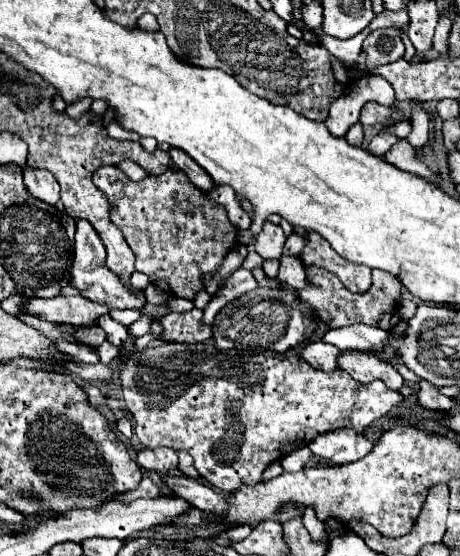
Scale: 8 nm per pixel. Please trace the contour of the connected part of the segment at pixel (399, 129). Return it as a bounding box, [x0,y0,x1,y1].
[379,118,412,139]

